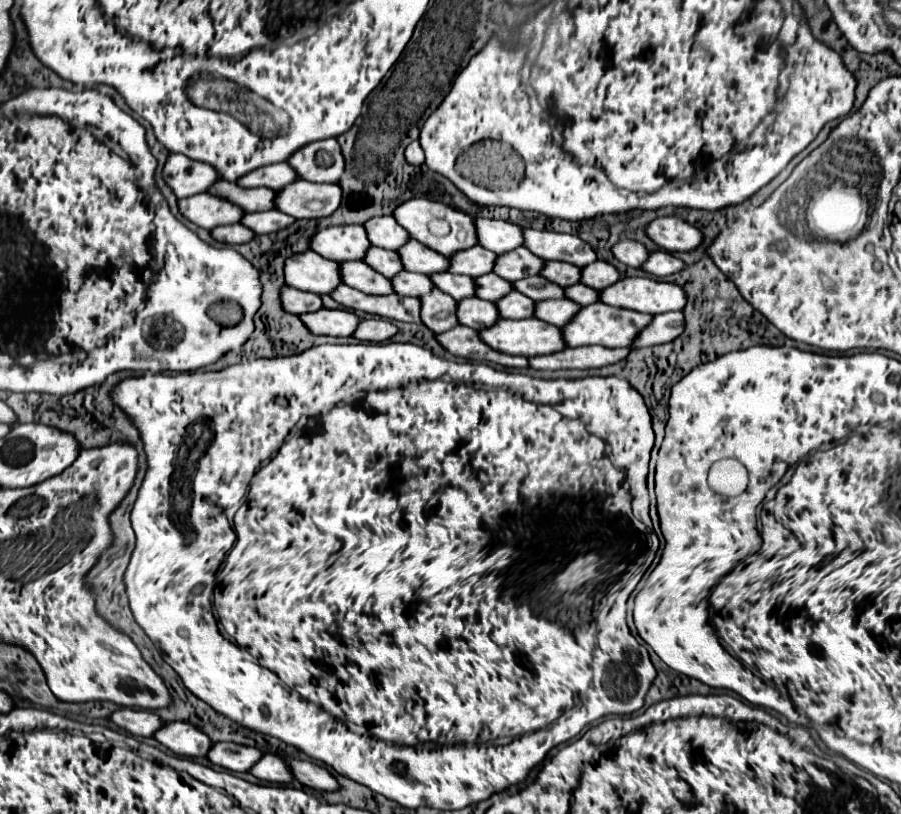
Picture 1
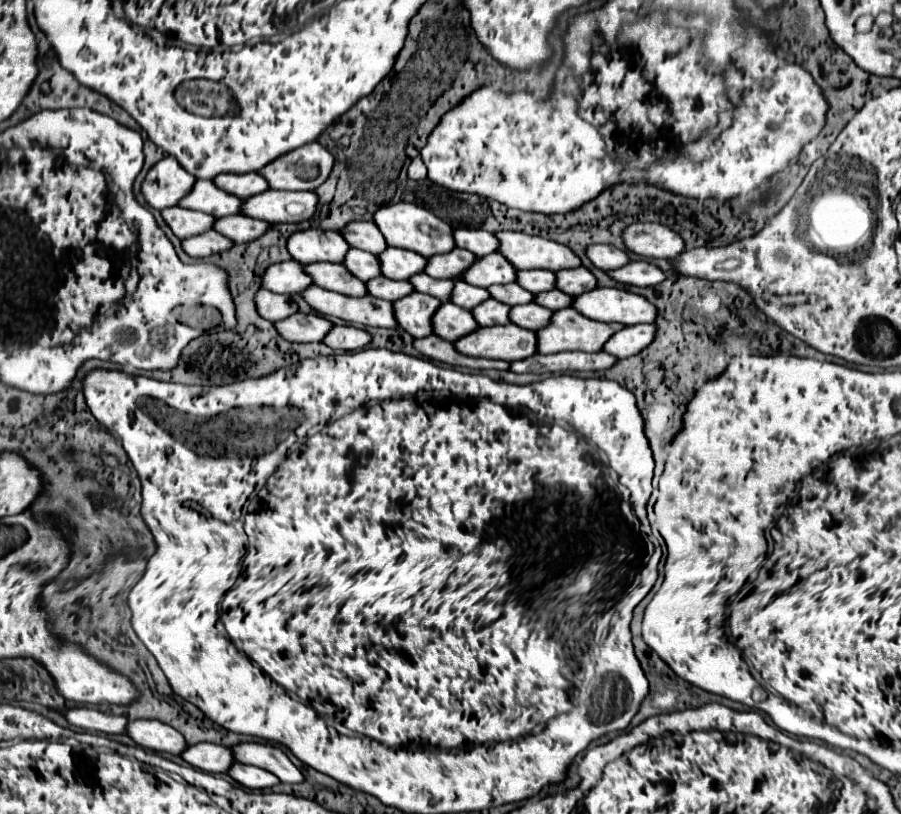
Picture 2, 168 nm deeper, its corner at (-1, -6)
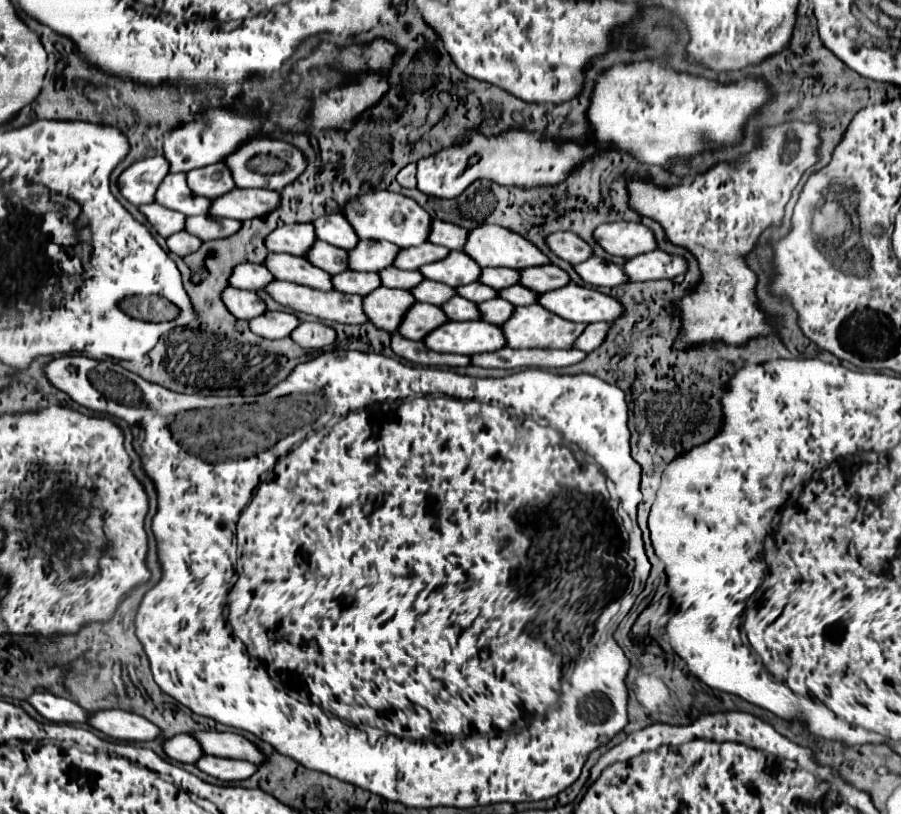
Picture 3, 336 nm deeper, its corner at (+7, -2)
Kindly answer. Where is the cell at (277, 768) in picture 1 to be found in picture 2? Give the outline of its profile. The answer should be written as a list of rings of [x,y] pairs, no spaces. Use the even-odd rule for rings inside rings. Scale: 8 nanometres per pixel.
[[[234,762],[234,768],[230,768],[228,774],[236,782],[240,782],[242,786],[252,788],[252,790],[272,788],[272,786],[280,784],[280,780],[274,774],[270,774],[270,772],[266,772],[266,770],[258,768],[258,766],[248,766],[248,764],[238,764],[238,762]]]

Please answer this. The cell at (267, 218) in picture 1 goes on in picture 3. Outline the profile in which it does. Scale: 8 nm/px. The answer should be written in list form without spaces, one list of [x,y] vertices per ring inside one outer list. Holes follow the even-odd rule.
[[[194,216],[186,218],[184,230],[202,242],[216,240],[216,238],[226,238],[238,230],[240,222],[238,220],[228,220],[228,218],[210,218],[210,216]]]

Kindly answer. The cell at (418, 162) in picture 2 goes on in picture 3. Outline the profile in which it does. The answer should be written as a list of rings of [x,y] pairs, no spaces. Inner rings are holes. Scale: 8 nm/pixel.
[[[408,164],[398,172],[398,184],[402,188],[416,188],[416,164]]]

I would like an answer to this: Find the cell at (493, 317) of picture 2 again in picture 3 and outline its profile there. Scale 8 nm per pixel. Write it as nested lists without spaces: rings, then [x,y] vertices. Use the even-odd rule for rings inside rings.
[[[452,296],[448,302],[442,304],[440,310],[446,314],[448,320],[476,320],[478,318],[476,304],[460,296]]]

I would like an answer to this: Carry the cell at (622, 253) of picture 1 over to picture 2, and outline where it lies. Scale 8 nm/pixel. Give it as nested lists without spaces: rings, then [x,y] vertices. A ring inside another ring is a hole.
[[[594,244],[588,248],[588,258],[594,262],[594,266],[602,270],[616,270],[626,264],[630,264],[630,256],[624,250],[618,250],[614,246],[604,246],[604,244]]]

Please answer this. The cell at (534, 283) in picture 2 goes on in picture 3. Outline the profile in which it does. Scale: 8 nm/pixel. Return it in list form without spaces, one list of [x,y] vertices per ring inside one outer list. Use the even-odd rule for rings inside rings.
[[[482,268],[478,282],[494,288],[494,290],[502,290],[506,286],[514,286],[518,282],[518,270],[510,270],[510,268]]]

